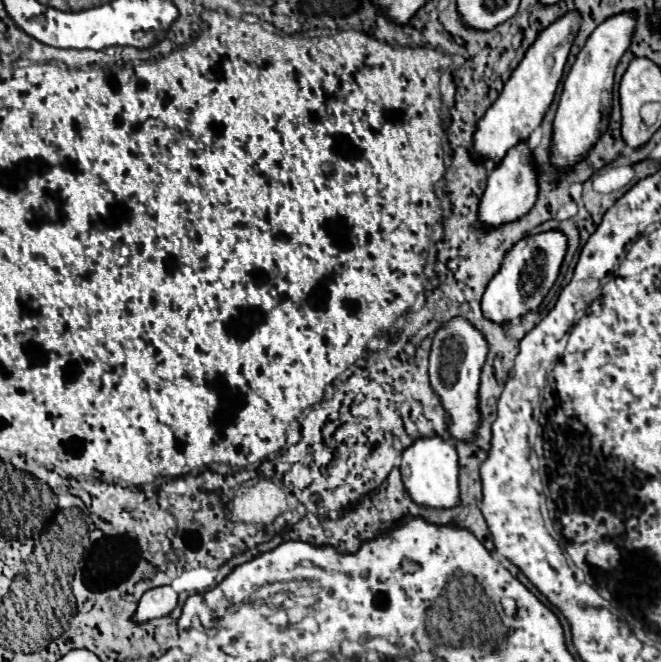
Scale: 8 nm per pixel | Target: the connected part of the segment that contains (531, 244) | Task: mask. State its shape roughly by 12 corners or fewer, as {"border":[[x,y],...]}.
{"border":[[528,235],[504,253],[482,311],[508,323],[554,285],[568,237]]}

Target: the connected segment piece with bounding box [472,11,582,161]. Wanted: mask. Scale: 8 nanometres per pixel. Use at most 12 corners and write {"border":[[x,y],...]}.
{"border":[[582,15],[538,33],[478,123],[472,151],[500,161],[542,123]]}

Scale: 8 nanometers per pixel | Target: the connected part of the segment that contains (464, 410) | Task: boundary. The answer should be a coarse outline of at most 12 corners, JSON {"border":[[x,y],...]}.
{"border":[[466,317],[432,339],[430,385],[452,437],[470,441],[480,423],[484,333]]}

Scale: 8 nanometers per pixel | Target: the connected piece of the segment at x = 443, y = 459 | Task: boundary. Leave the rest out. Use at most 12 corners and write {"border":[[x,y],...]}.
{"border":[[440,435],[402,451],[404,487],[418,505],[454,507],[458,453]]}

